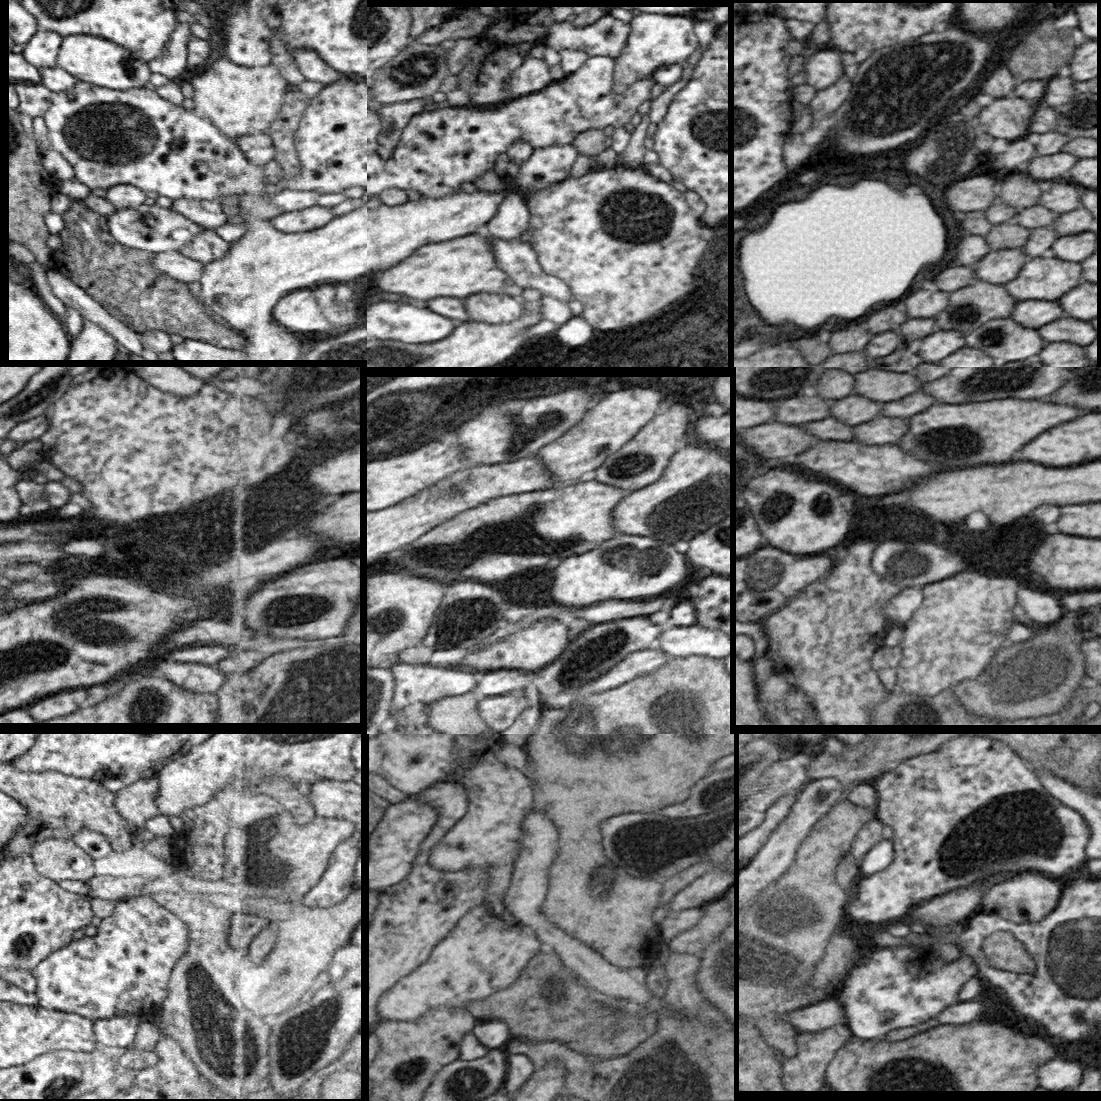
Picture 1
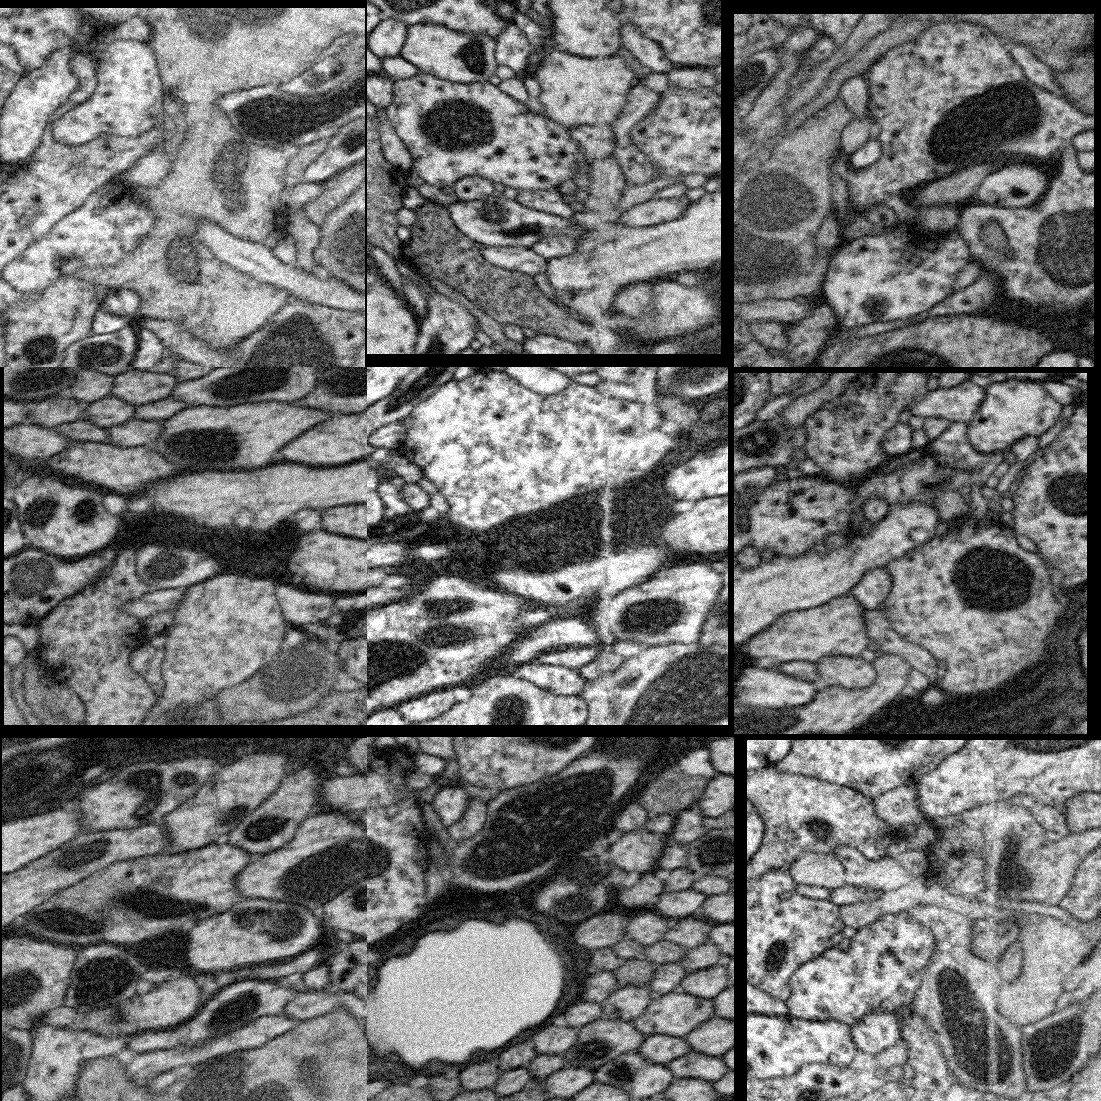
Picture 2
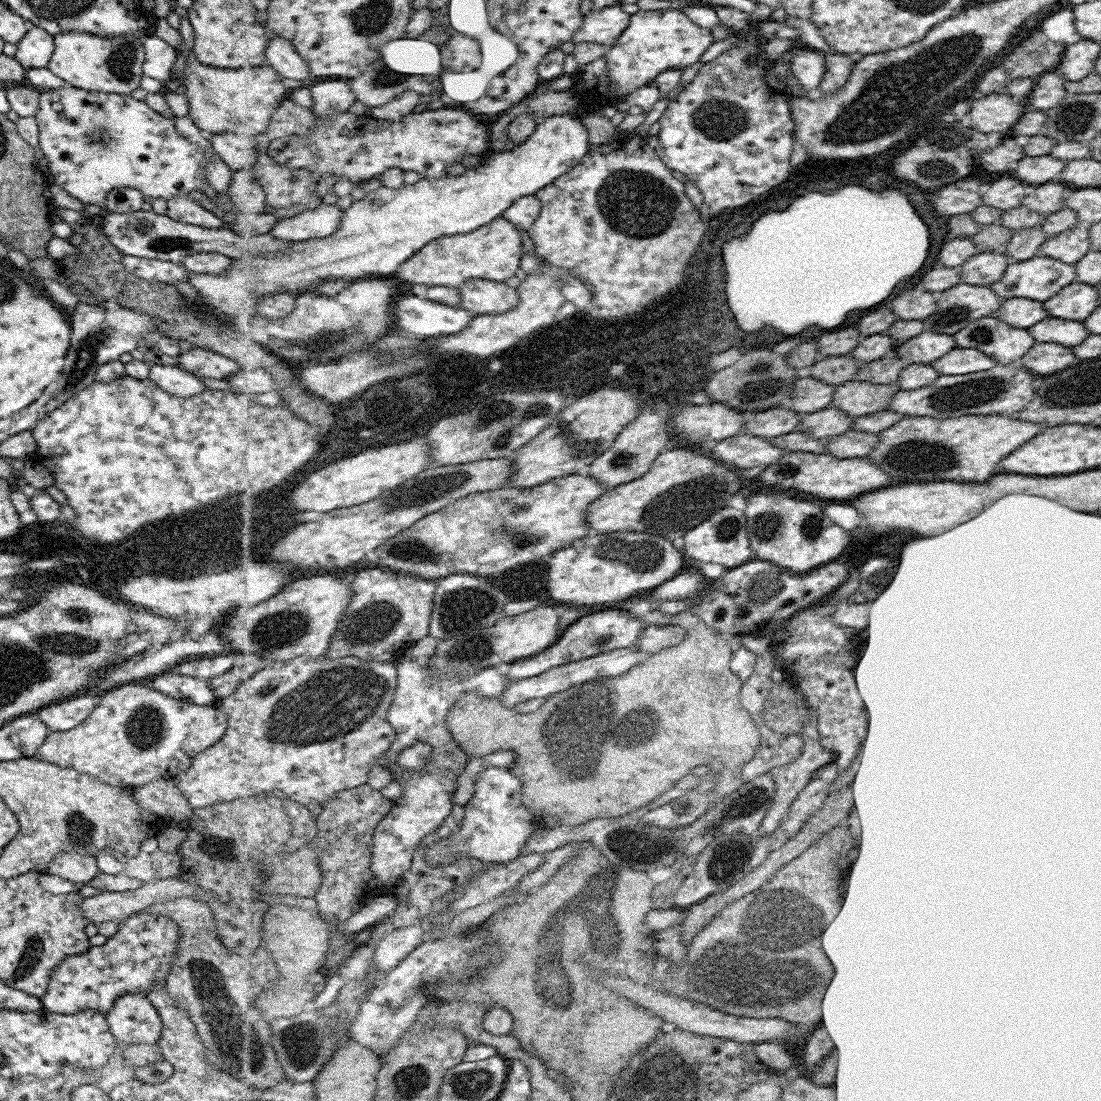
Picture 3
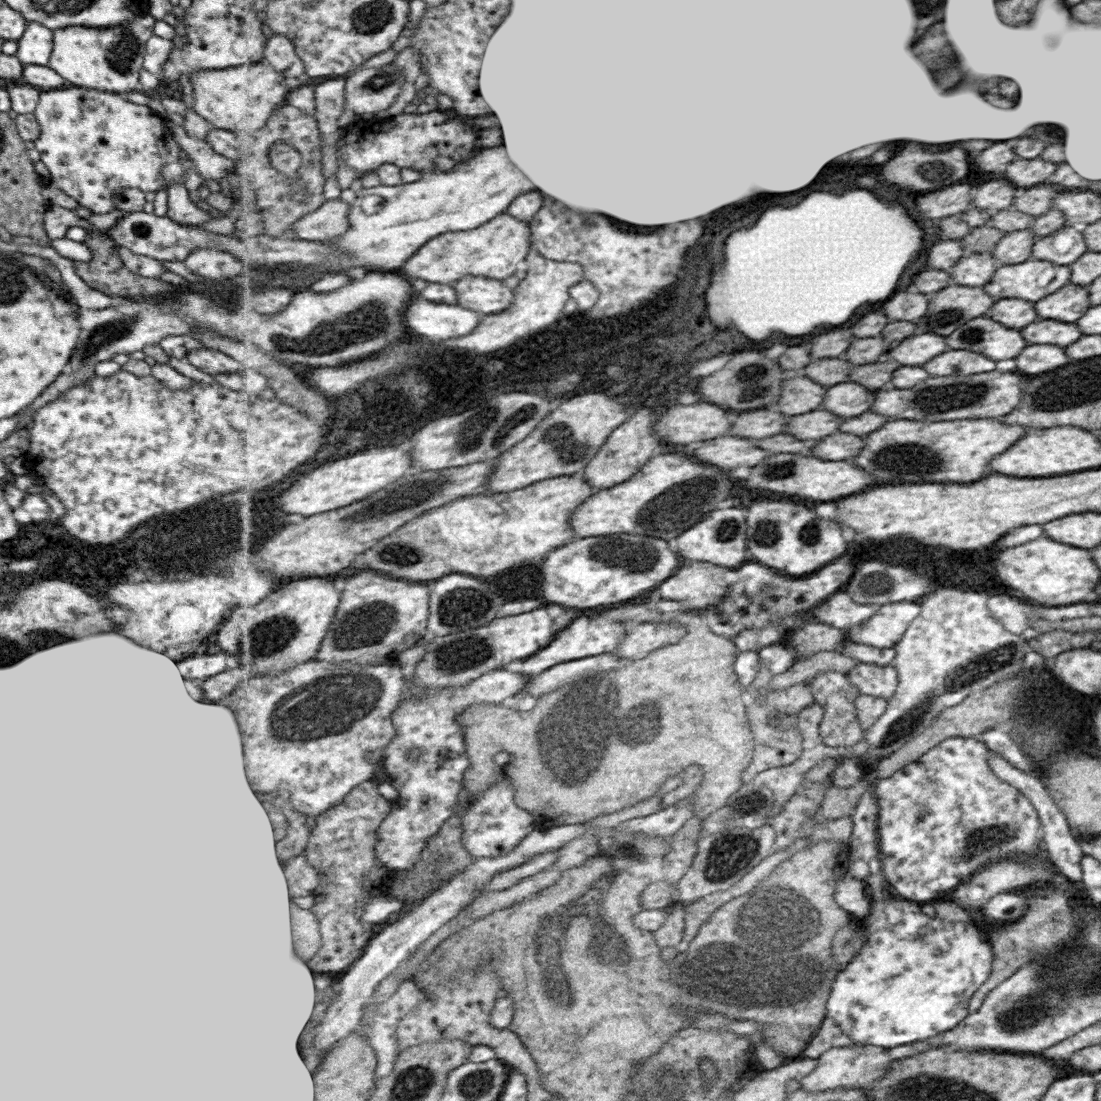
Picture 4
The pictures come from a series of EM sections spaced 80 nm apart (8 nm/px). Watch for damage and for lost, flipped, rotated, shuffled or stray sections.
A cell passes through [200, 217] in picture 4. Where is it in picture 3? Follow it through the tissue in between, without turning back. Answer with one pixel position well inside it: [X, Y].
[182, 209]

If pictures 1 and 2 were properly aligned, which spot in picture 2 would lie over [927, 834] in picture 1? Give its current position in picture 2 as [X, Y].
[916, 125]

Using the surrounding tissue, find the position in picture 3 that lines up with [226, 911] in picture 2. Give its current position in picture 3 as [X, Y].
[591, 541]

